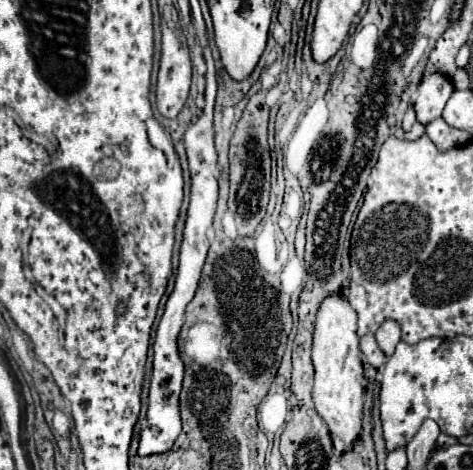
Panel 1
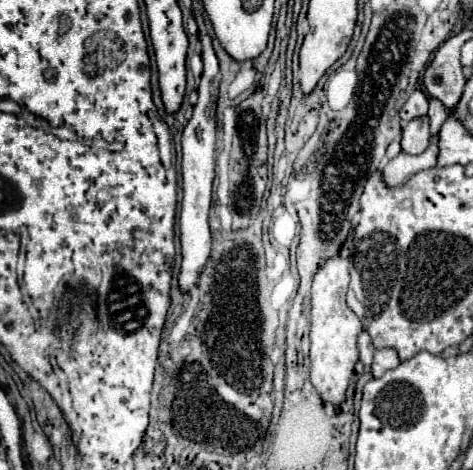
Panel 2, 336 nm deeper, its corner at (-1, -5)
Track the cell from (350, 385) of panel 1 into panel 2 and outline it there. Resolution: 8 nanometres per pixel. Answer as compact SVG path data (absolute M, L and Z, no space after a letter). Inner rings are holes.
M342 256L328 258L320 264L312 280L312 326L310 326L310 380L324 402L338 406L344 402L348 382L358 362L356 338L362 332L360 318L346 306L350 282L348 262Z

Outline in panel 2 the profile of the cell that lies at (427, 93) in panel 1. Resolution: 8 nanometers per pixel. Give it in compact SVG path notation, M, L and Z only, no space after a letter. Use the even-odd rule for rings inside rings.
M428 116L416 118L412 122L402 124L402 152L406 154L420 154L430 144L430 130L428 130Z

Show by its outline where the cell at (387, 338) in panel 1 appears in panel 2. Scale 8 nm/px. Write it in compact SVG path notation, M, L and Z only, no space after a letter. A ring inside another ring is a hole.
M392 348L376 350L374 362L372 362L372 376L374 376L374 378L380 378L386 370L396 368L396 364L400 364L396 350L392 350Z

